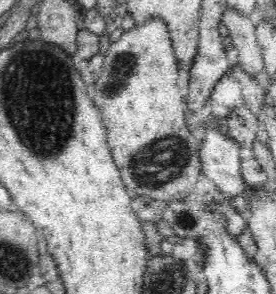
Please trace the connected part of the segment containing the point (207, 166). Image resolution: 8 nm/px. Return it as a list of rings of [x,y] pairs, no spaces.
[[[206,122],[207,131],[203,147],[200,147],[200,161],[204,173],[223,195],[247,197],[252,191],[242,177],[240,146],[228,135],[215,128],[213,122]]]

